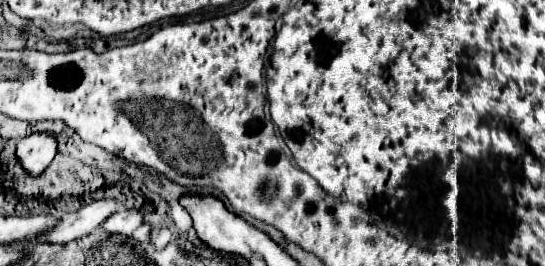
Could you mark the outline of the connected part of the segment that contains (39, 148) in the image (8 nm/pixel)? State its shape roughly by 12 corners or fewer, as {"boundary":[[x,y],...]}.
{"boundary":[[32,134],[16,144],[16,158],[40,176],[56,156],[52,134]]}

